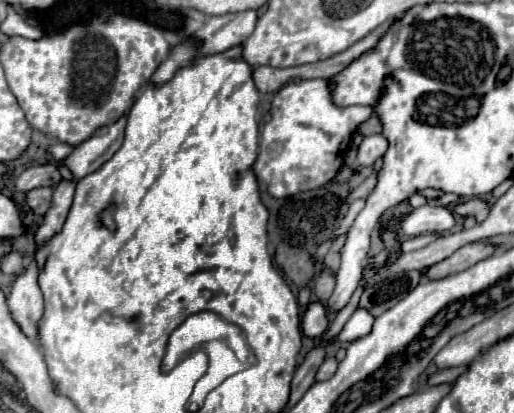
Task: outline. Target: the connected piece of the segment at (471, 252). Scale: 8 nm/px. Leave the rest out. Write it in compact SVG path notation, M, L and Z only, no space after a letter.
M466 244L464 248L458 248L452 256L440 260L440 264L432 264L430 268L426 268L426 280L442 280L444 276L454 276L492 254L494 248L488 244Z

